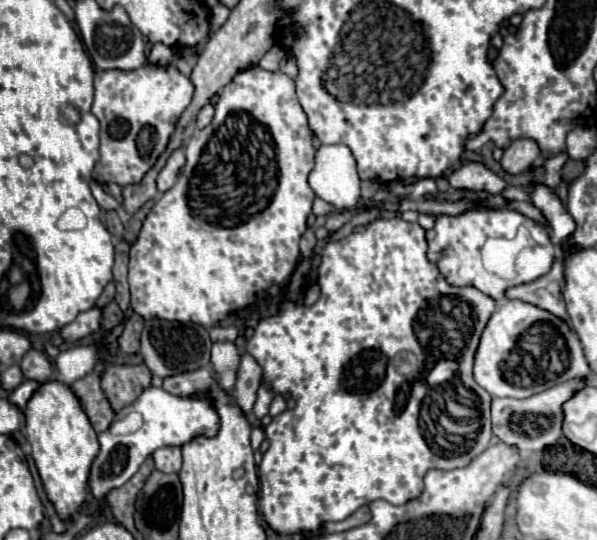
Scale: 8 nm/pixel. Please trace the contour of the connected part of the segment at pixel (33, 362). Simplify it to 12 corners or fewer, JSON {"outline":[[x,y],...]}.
{"outline":[[28,350],[20,362],[24,378],[46,382],[52,374],[48,356]]}

